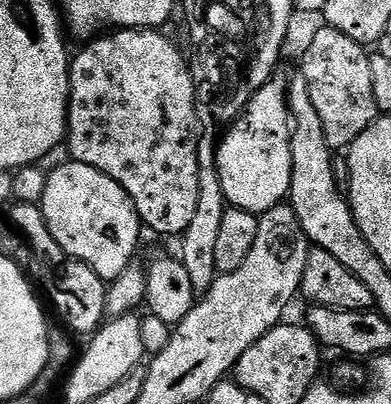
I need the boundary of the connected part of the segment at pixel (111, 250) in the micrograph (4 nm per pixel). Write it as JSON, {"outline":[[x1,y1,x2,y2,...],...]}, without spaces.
{"outline":[[70,161,58,169,48,172,46,193,39,203,54,233,54,241,66,249,70,257,90,265,98,277,111,281,122,273,137,258,136,246,140,243,142,224,134,209,134,201,106,173,90,165]]}

